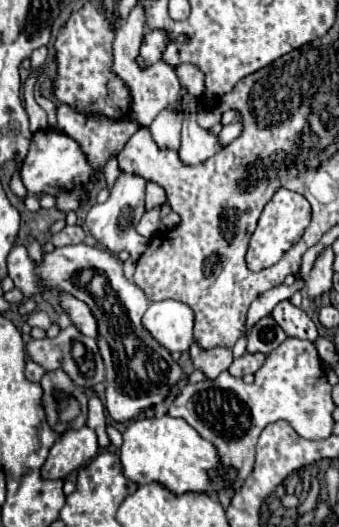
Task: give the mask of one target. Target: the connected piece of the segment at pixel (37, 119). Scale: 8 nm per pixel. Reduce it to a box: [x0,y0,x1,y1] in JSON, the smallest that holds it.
[24,73,48,133]

